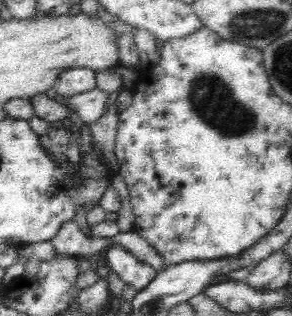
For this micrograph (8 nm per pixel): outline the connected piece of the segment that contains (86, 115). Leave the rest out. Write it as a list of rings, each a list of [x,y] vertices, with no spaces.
[[[95,87],[87,92],[65,98],[66,102],[63,105],[69,112],[77,113],[85,126],[91,126],[104,115],[104,106],[108,98],[107,93]]]

